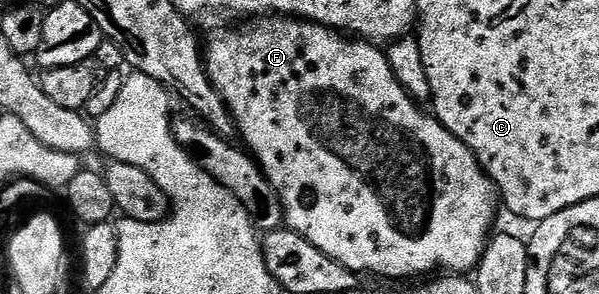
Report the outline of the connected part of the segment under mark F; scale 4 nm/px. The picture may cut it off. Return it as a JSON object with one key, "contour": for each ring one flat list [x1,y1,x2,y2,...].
{"contour":[[258,16,242,24,239,30,222,30,212,35,210,43,204,46,204,61,210,83,226,101,245,149,261,166,264,176,280,196,282,209,286,211,285,225,289,229,304,236,313,246,320,248,320,252,332,256,332,260,344,264,344,268,359,276,379,274,382,278,414,278,437,266,446,270,442,272,470,272,475,269,492,237,494,217,500,211,500,195,477,156,452,132,448,132,437,118,427,111,426,115,422,111,425,109,410,97,400,80,396,80,390,61,375,43,357,36,343,36,337,30,293,16]]}

